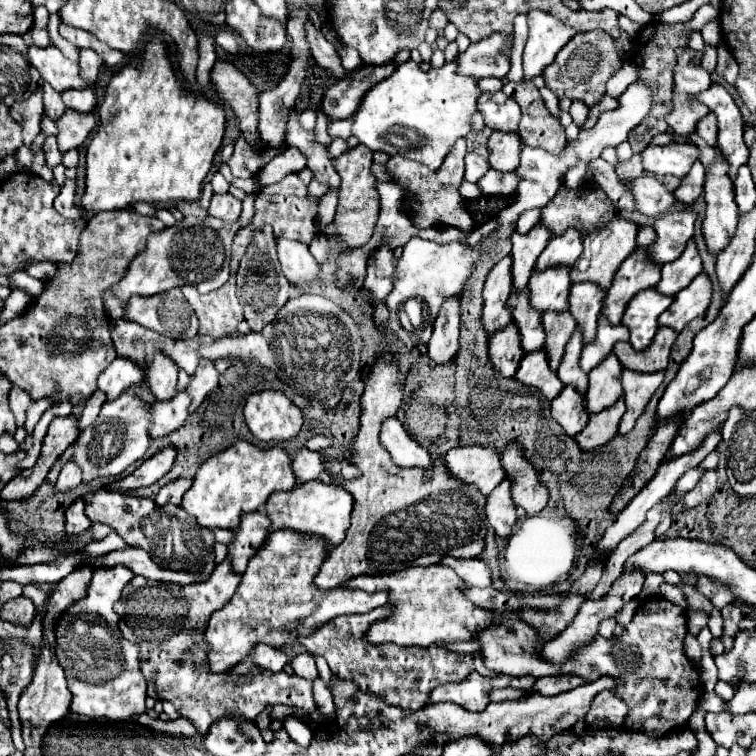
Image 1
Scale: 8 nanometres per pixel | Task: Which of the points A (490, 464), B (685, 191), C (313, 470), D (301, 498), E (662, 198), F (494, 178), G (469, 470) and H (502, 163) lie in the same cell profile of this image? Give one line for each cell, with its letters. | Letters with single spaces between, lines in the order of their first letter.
A G
B
C
D
E
F
H

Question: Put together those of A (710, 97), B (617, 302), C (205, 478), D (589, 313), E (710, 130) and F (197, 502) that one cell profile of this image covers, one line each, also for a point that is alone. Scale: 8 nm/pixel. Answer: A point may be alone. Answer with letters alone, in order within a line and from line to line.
A
B
C F
D
E

